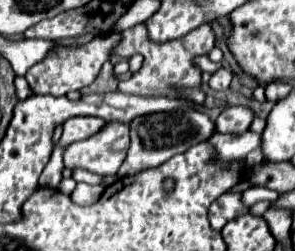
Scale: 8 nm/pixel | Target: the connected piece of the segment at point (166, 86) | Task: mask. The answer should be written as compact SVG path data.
M137 25L133 29L123 31L123 41L117 45L117 55L130 58L135 54L145 57L143 69L139 69L129 81L119 83L119 91L141 95L141 97L169 97L169 99L181 99L181 89L193 89L201 85L201 71L193 65L195 53L209 53L215 43L215 33L211 25L201 25L199 29L193 29L187 33L187 37L179 41L167 41L167 43L153 43L147 39L147 29L143 25Z

